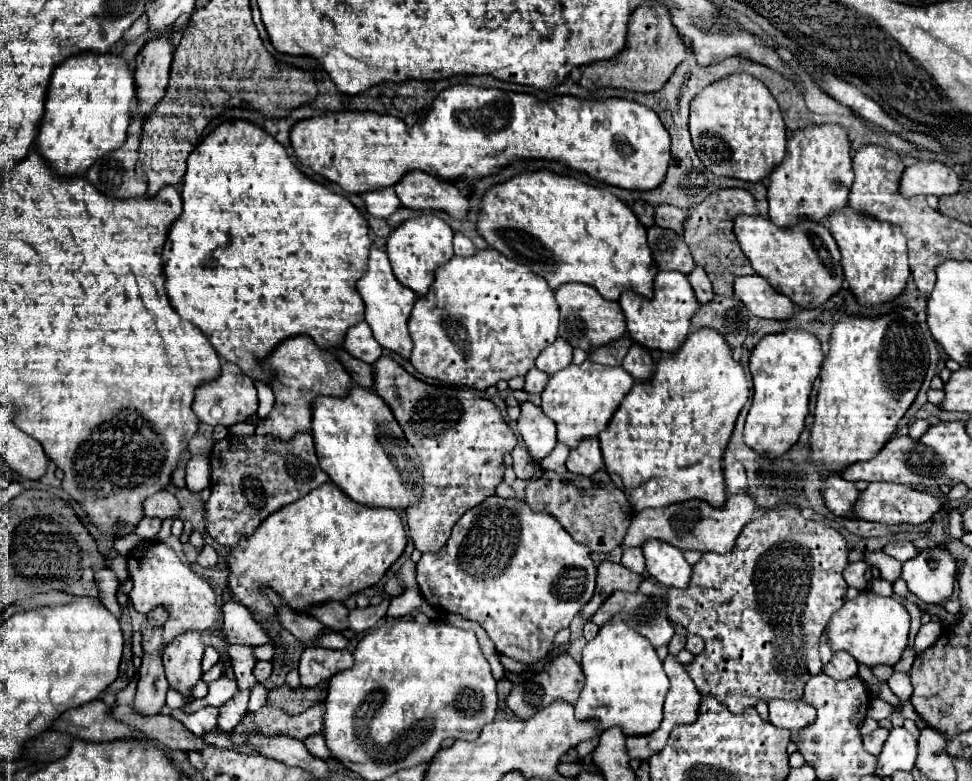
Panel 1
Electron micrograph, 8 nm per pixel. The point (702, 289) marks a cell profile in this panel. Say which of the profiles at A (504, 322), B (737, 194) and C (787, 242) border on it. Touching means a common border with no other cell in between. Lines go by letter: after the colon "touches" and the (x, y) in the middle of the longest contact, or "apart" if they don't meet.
A: apart
B: touches (708, 278)
C: apart

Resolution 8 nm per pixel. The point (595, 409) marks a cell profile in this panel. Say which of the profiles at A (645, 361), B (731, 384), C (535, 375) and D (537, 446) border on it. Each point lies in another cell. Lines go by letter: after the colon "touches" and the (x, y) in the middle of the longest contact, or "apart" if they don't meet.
A: touches (629, 373)
B: touches (616, 410)
C: touches (546, 386)
D: touches (552, 421)

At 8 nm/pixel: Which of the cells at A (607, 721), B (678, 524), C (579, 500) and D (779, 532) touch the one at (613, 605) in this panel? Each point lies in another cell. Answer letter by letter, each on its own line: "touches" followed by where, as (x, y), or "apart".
A: touches (631, 628)
B: apart
C: apart
D: touches (667, 614)

